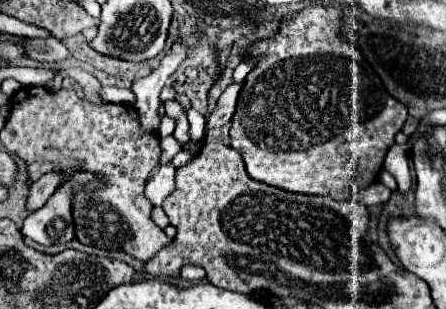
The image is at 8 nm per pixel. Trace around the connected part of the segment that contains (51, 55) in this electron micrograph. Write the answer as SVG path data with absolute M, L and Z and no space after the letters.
M29 38L25 50L31 58L45 60L45 62L57 62L57 60L65 60L65 58L71 56L69 48L63 46L63 42L57 40L57 38L49 38L49 40Z

